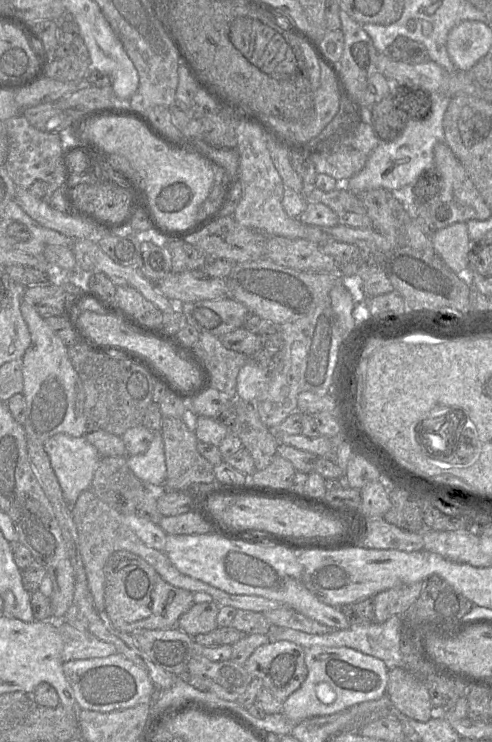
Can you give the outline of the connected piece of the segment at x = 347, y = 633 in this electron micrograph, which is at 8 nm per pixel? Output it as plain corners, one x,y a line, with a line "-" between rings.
393,615
383,623
351,625
348,629
332,630
326,634
309,634
302,631
270,625
267,634
270,642
287,640
294,642
305,649
312,646
350,647
367,655
381,659
389,670
401,667
401,629
403,615

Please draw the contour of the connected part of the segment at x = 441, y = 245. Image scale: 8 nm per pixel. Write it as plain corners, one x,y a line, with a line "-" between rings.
457,222
438,229
433,235
431,243
436,254
453,272
463,276
468,271
471,240
466,222

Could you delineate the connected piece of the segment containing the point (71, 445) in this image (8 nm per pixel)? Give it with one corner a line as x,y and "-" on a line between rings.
58,433
46,440
43,447
64,500
72,506
81,492
90,489
102,457
84,436
73,437

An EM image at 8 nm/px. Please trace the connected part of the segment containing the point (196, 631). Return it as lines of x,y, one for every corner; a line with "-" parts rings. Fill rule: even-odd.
216,602
194,603
177,622
177,627
191,637
216,629
220,606

